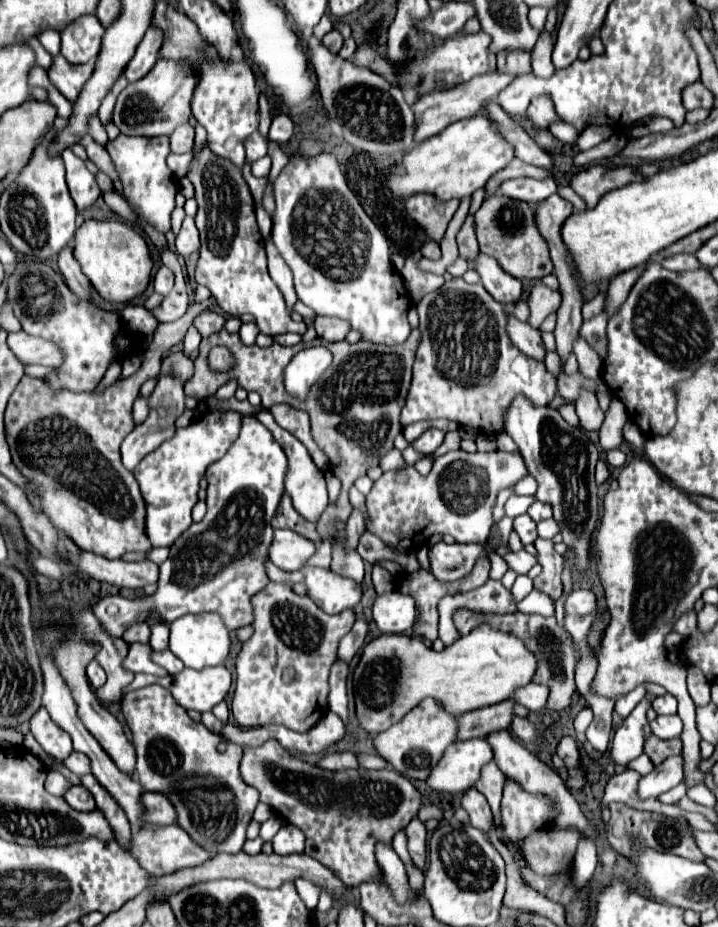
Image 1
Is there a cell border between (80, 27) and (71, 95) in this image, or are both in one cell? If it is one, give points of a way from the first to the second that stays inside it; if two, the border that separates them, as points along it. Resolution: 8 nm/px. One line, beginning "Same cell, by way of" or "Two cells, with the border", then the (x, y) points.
Two cells, with the border (60, 53), (71, 64), (74, 65), (90, 63), (91, 60), (96, 59)

